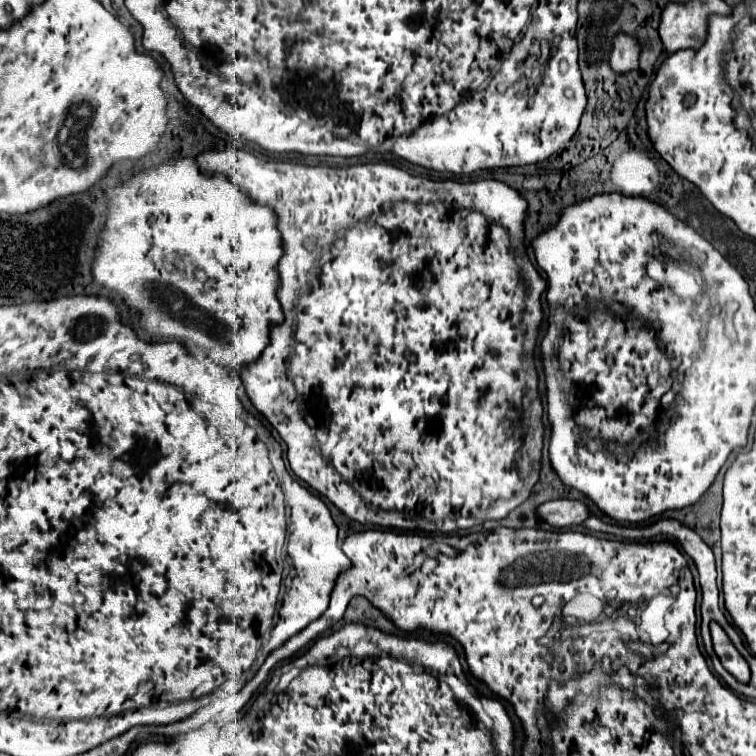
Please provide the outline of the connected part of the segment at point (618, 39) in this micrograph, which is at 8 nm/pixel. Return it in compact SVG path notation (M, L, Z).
M617 32L613 38L613 46L609 52L609 68L615 74L627 74L631 70L639 68L639 54L641 44L635 40L635 36L629 36L625 32Z

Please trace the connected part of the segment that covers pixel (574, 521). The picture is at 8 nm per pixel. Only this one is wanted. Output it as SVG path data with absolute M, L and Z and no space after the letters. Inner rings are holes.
M551 500L537 508L537 516L551 528L571 528L579 526L589 516L589 510L579 500Z

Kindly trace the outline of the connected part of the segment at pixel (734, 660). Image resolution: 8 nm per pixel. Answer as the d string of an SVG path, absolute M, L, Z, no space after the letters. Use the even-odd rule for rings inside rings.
M711 622L711 638L713 638L715 654L719 656L725 670L731 672L737 680L749 680L749 664L735 650L735 646L731 644L731 640L727 638L727 634L723 632L723 628L717 622Z

